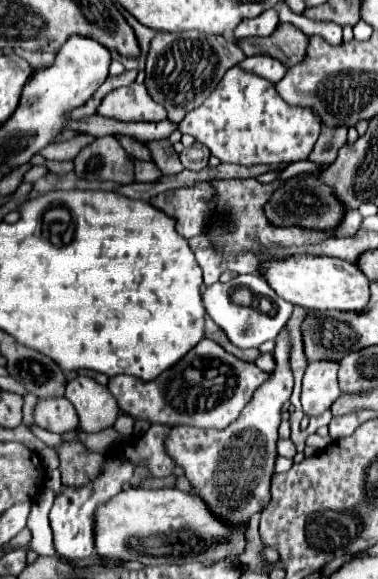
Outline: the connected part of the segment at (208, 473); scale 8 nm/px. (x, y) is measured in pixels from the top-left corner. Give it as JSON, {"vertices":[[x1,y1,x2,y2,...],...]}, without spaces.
{"vertices":[[282,328,276,336,274,362,276,368,270,378,254,392,250,404,242,412,242,418,232,422,226,430,202,430,192,426,174,426,170,430,166,450,174,456,176,464,186,470,188,480,196,486,196,494,212,506,214,514,230,518,230,522,242,522,254,512,262,510,270,500,270,478,274,474,276,440,280,426,280,408,290,400,294,378,290,370,292,340,288,328]]}

